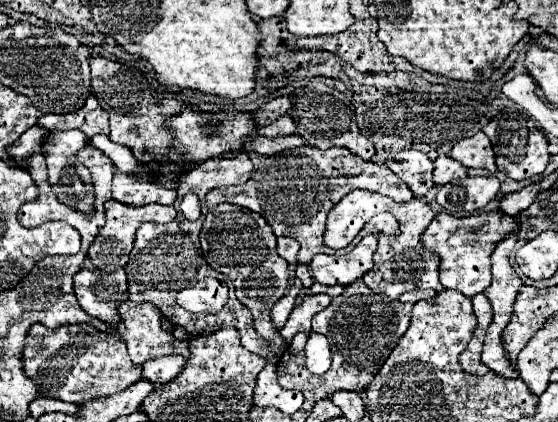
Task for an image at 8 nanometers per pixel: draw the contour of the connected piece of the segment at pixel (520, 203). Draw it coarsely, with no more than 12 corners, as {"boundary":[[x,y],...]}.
{"boundary":[[518,192],[500,198],[500,212],[520,214],[534,198],[516,198]]}

